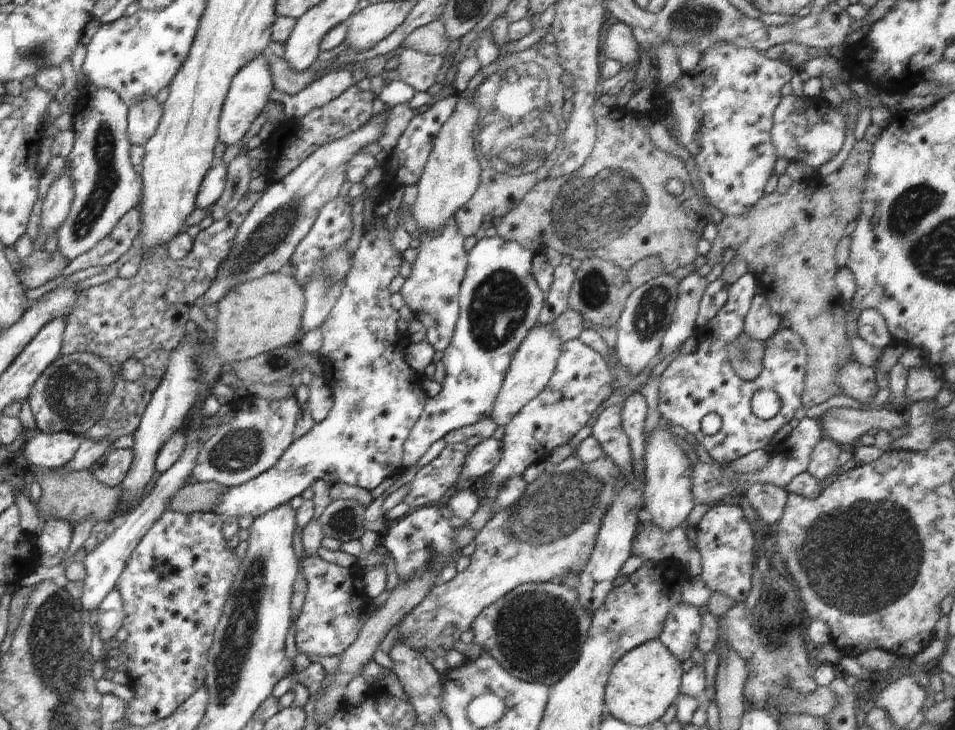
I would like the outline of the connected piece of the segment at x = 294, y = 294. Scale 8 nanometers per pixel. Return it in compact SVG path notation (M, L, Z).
M282 271L266 274L258 280L250 280L244 284L234 286L218 304L216 304L216 343L213 352L217 361L227 367L232 362L241 362L250 358L266 354L282 348L282 346L297 345L302 326L302 314L306 306L306 296L303 288L292 275L285 275Z

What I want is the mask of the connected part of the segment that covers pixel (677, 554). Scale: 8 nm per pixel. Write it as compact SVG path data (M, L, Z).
M644 523L644 526L635 533L631 556L642 556L658 563L676 561L685 565L691 577L702 572L699 551L690 546L687 535L681 527L670 532L662 532L658 526Z

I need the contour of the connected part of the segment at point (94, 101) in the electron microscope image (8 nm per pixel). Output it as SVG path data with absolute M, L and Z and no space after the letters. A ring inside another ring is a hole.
M87 84L81 90L77 110L73 113L75 142L67 157L70 168L74 200L68 218L58 229L58 250L71 262L89 252L110 236L114 226L132 208L142 202L142 178L134 171L130 161L131 143L127 134L129 108L110 88L96 88Z

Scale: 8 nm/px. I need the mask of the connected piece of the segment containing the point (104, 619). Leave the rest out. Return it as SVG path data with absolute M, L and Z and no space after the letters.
M114 588L98 609L96 635L100 636L102 642L108 642L110 638L116 636L120 628L123 628L123 610L124 600L122 600L120 592Z

